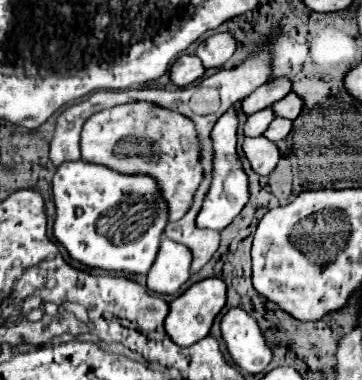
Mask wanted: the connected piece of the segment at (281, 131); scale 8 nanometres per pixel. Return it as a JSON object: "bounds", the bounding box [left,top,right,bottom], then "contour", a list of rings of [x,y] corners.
{"bounds":[264,117,292,141],"contour":[[[276,117],[276,119],[270,123],[270,127],[268,127],[268,131],[264,133],[264,137],[272,139],[272,141],[280,141],[280,139],[284,139],[290,131],[292,131],[292,121],[290,121],[290,119],[284,119],[284,117]]]}

